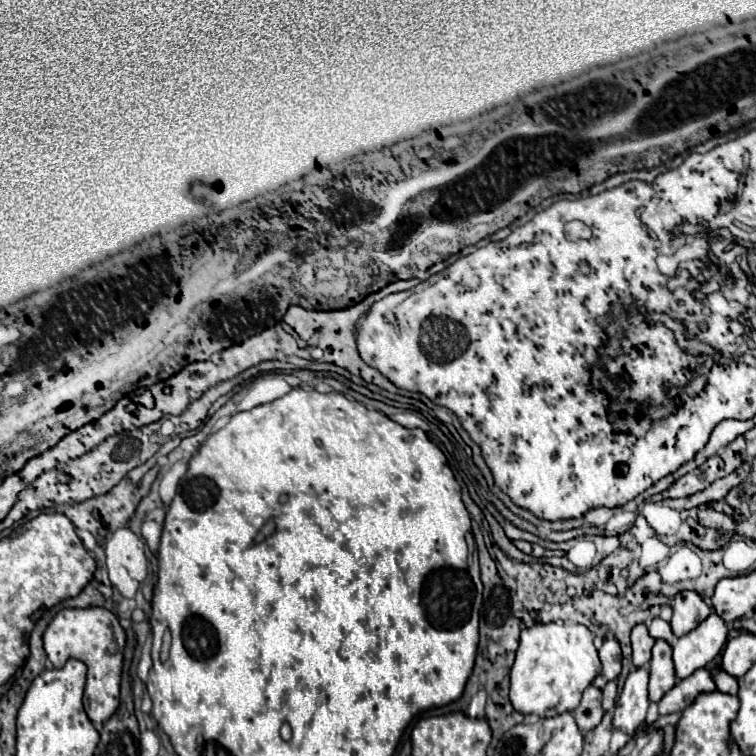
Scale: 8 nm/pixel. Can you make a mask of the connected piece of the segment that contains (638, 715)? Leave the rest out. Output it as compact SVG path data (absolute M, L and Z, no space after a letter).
M636 668L630 672L614 708L614 728L632 734L640 724L644 724L646 710L650 706L648 680L650 672L646 668Z

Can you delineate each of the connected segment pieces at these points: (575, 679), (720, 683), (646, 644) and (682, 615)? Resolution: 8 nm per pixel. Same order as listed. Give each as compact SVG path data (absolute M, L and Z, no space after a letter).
M536 622L534 626L522 630L520 644L516 650L516 660L510 672L510 702L520 714L538 714L540 718L558 716L562 712L570 712L580 704L582 692L600 672L598 652L592 644L594 634L582 624L556 624L556 622Z
M714 666L714 668L710 670L710 674L712 674L712 680L714 680L714 684L716 684L716 688L718 688L720 692L726 692L726 694L736 694L736 692L738 692L738 682L736 682L736 678L730 676L730 674L726 674L720 666Z
M636 624L632 630L632 662L634 666L646 666L650 662L650 652L654 646L654 638L648 634L644 624Z
M684 590L678 592L674 596L674 614L672 614L672 632L676 636L684 636L690 630L694 630L702 620L706 620L706 616L712 612L706 602L702 600L702 596L698 592L692 590Z

